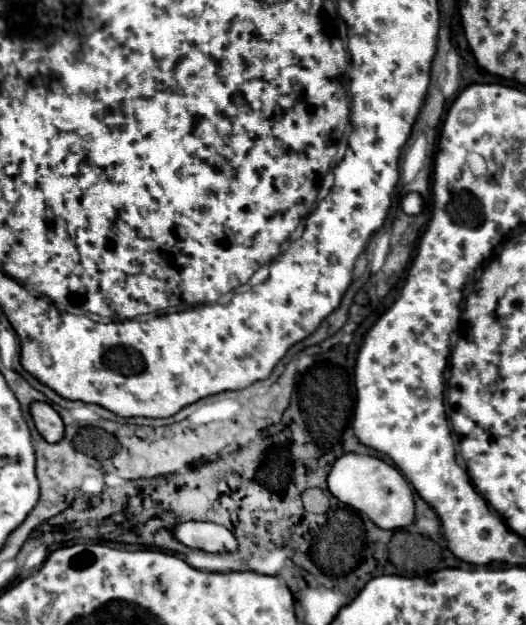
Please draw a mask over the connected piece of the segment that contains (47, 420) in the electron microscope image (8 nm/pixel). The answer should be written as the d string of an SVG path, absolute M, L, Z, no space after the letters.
M33 402L31 416L39 430L39 434L47 442L59 442L63 438L63 422L61 416L47 402Z

